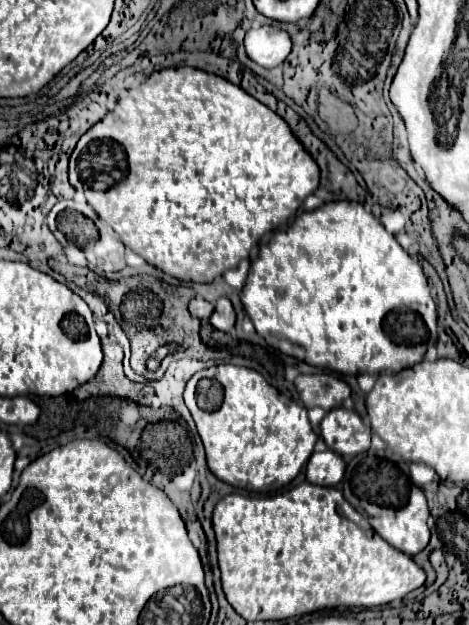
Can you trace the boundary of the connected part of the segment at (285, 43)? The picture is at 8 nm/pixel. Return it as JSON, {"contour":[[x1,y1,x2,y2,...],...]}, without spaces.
{"contour":[[272,25,250,29,244,37,246,55,256,65,266,67,266,69,272,69,284,63,284,59,290,53,290,47,292,47,292,41,288,33]]}

